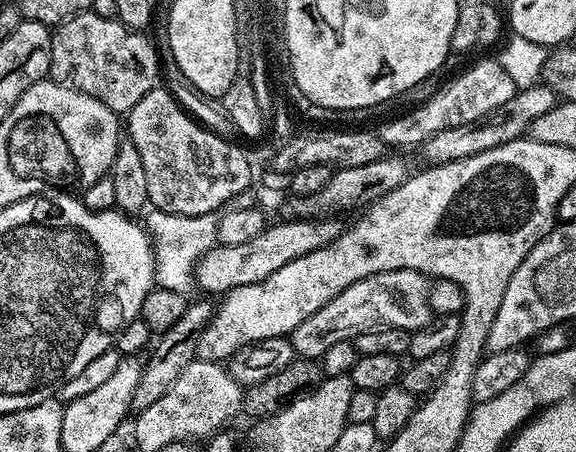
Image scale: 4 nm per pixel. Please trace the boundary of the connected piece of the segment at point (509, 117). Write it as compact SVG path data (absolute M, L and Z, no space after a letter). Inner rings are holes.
M537 83L525 89L517 88L516 93L501 109L486 115L469 125L462 127L446 127L446 131L438 131L438 135L430 135L423 143L423 152L432 156L432 165L454 163L458 159L470 159L470 155L482 155L482 151L490 151L494 147L502 147L502 143L521 140L531 130L534 119L546 115L552 107L557 105L558 96L548 85Z

